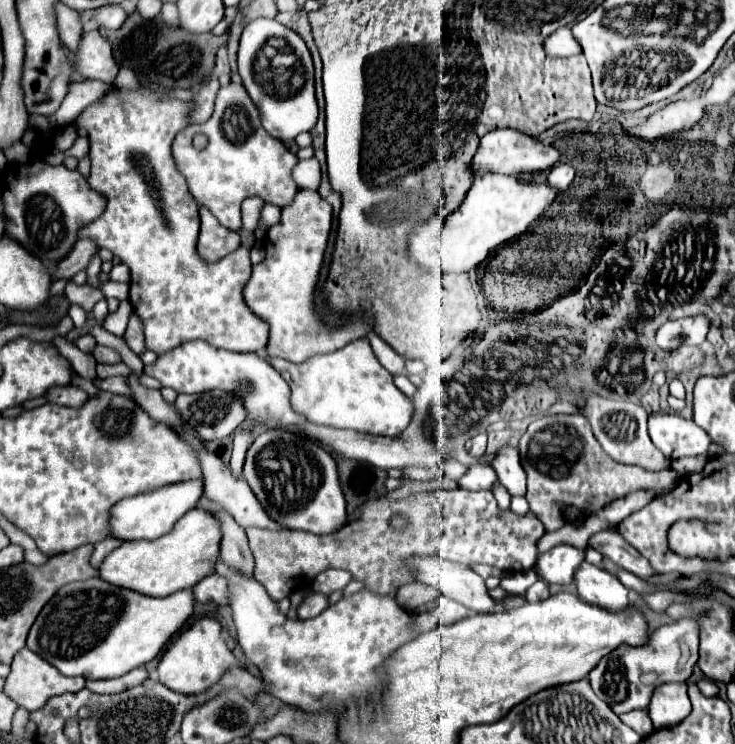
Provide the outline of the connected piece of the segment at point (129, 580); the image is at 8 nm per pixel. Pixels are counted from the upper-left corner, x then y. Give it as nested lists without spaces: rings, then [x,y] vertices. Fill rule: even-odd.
[[[192,508],[174,528],[156,540],[124,542],[112,550],[98,566],[98,576],[118,588],[130,588],[146,596],[168,596],[184,588],[192,588],[214,570],[220,550],[220,522],[210,512]]]

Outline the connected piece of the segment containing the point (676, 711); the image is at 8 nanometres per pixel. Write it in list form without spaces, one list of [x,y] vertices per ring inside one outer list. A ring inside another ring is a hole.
[[[684,682],[660,684],[654,688],[648,714],[654,722],[654,728],[670,728],[682,722],[690,712],[692,704],[688,698],[688,686]]]

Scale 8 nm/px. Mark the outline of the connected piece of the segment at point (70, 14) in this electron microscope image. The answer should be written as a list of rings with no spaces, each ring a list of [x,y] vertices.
[[[58,2],[54,4],[54,12],[56,12],[56,24],[58,24],[58,32],[60,32],[60,40],[68,46],[68,50],[76,50],[78,40],[82,36],[82,24],[78,18],[78,12],[66,8],[66,4]]]

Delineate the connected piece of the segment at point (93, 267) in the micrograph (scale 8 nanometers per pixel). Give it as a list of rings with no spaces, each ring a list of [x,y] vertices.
[[[94,254],[94,256],[92,256],[92,260],[90,260],[90,264],[88,264],[88,268],[86,268],[86,274],[88,274],[88,284],[90,284],[90,286],[94,286],[94,288],[98,288],[98,284],[100,284],[100,280],[98,280],[100,264],[102,264],[100,256],[98,256],[98,254]]]

